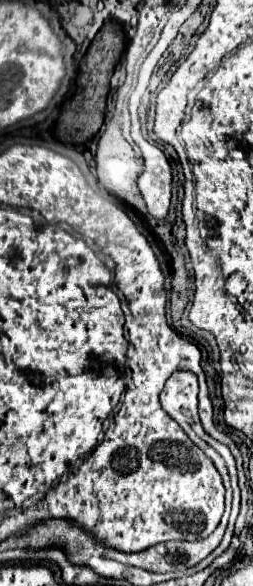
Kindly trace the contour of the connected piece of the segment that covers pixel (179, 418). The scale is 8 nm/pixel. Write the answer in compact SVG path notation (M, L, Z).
M179 370L169 376L159 400L163 410L185 430L185 434L195 442L199 436L193 432L193 428L187 422L187 416L183 410L193 410L197 408L197 376L187 370Z

